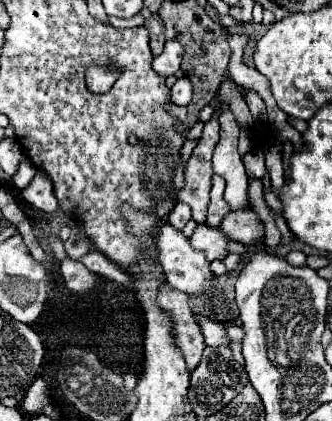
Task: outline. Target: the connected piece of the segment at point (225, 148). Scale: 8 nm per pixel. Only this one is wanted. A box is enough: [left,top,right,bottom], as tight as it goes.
[212,102,250,212]

